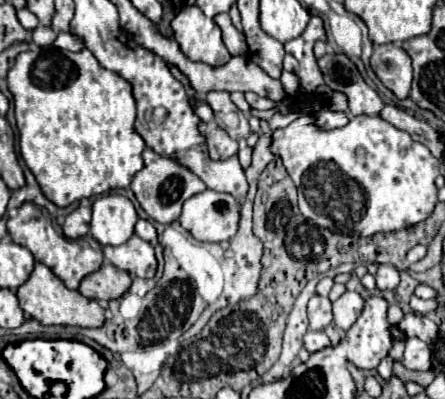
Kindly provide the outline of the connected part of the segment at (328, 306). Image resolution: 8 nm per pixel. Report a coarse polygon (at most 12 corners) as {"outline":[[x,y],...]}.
{"outline":[[314,295],[308,303],[310,329],[332,323],[332,303]]}

